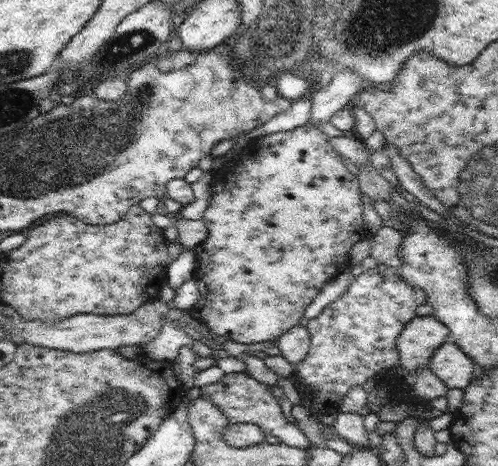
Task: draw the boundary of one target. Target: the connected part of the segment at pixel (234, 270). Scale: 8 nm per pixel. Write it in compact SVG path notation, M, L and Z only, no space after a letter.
M304 123L292 130L275 132L252 139L239 153L230 158L213 174L212 200L203 215L208 234L202 245L195 247L198 253L198 270L194 275L200 291L200 298L193 306L192 315L200 319L214 334L224 336L228 341L237 343L254 344L255 342L268 342L278 339L286 334L293 326L298 325L298 320L304 316L306 308L318 296L325 284L332 282L340 273L350 268L350 249L363 239L372 237L362 219L361 189L357 176L351 174L340 155L329 143L329 137L318 127Z

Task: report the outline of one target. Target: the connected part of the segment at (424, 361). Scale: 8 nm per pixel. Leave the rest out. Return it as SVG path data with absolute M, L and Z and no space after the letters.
M416 315L397 338L399 364L410 374L416 374L429 366L436 349L449 339L449 328L434 315Z

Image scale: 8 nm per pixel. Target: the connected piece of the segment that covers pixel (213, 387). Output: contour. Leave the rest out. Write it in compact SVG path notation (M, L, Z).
M245 372L226 373L220 381L200 387L202 394L200 397L206 397L213 400L216 406L219 406L228 417L231 424L255 424L264 431L265 435L272 435L279 438L284 445L294 446L298 449L308 449L310 444L308 438L298 425L289 422L282 413L280 403L270 391L270 386L266 383L256 380Z

